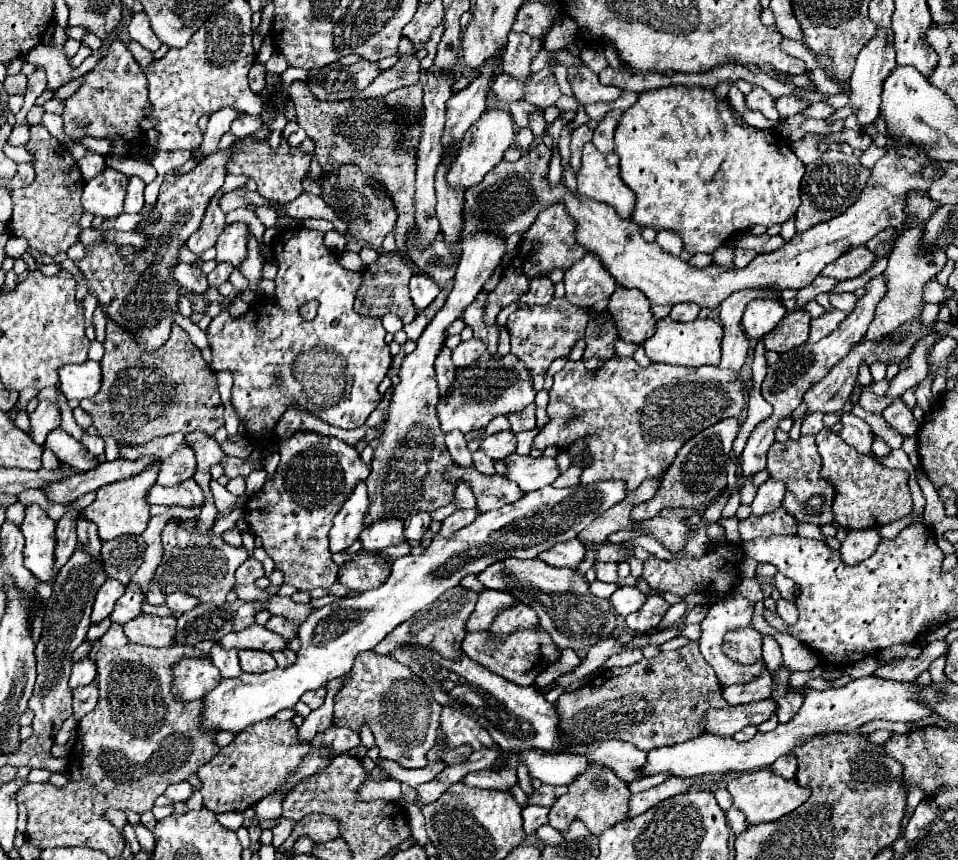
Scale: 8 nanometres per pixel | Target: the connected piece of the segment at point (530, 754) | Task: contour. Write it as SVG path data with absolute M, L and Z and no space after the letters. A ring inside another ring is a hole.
M530 749L522 755L510 753L506 765L516 765L524 761L532 777L548 785L570 785L584 769L588 769L588 759L584 755L550 755L540 749Z

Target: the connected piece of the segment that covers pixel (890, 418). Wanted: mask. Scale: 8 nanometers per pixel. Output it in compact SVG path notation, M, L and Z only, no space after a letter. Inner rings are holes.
M896 399L894 403L890 403L890 405L884 409L882 417L886 419L888 425L892 425L894 429L898 429L898 431L900 431L902 435L906 435L906 437L908 437L908 435L916 435L918 429L920 429L920 423L914 421L914 415L912 415L910 407L908 407L902 399Z

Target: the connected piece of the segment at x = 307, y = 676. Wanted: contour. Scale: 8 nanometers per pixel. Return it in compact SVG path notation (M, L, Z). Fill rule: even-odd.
M620 479L600 481L600 483L590 483L590 485L572 485L572 487L564 487L564 489L556 489L556 487L548 485L548 487L542 487L538 491L526 493L520 501L516 501L516 505L506 505L506 507L496 509L496 511L480 513L474 523L470 523L464 529L458 529L456 533L452 533L452 537L444 539L444 537L438 537L438 533L436 533L432 545L422 555L406 555L406 557L396 559L390 577L378 589L370 589L370 591L364 591L364 593L348 597L348 599L338 599L334 603L328 603L328 605L312 611L306 617L306 621L300 625L300 651L298 651L296 661L292 665L288 665L286 669L274 669L268 673L258 673L258 675L242 673L236 679L222 679L220 685L204 697L204 701L206 701L204 713L202 713L204 729L220 729L220 731L240 733L248 725L252 725L254 721L268 719L282 709L292 709L306 691L320 689L328 681L332 681L336 677L344 677L352 669L352 663L354 663L358 653L374 649L400 623L408 621L418 611L422 611L424 607L434 603L444 591L456 587L466 575L480 573L488 565L492 565L496 561L504 561L508 557L536 559L538 553L542 553L544 549L550 549L556 543L570 541L574 537L578 537L578 533L584 531L588 527L588 523L592 523L600 513L618 505L624 497L626 497L626 483Z

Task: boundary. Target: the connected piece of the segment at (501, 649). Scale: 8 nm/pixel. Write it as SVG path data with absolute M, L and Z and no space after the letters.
M540 627L534 629L532 633L512 633L512 637L508 637L508 641L504 641L504 645L492 645L488 641L488 631L468 633L462 641L462 651L468 657L472 657L474 661L478 661L480 665L490 667L492 673L504 675L504 679L508 679L516 685L532 685L536 675L542 673L548 665L552 665L560 655L560 649L556 645L552 645L552 639Z

